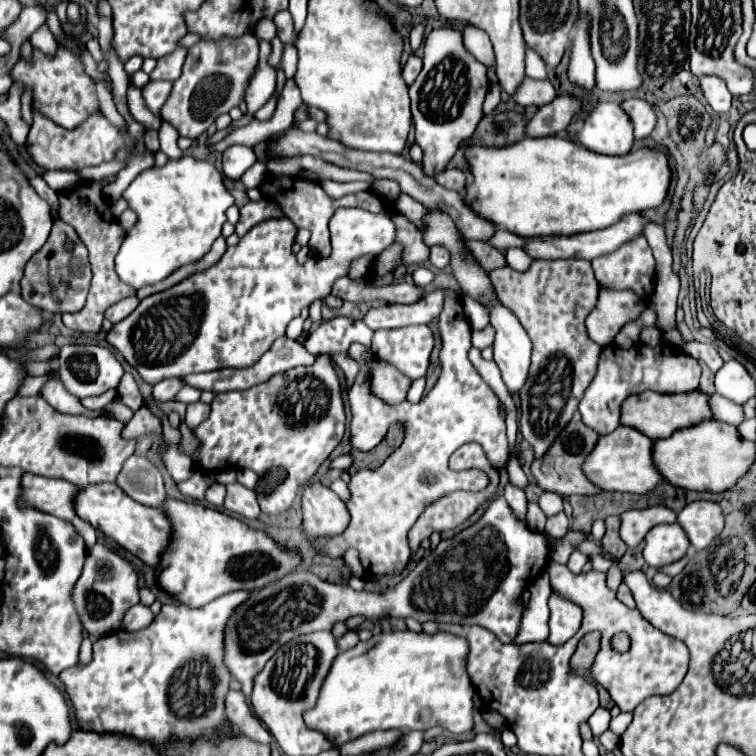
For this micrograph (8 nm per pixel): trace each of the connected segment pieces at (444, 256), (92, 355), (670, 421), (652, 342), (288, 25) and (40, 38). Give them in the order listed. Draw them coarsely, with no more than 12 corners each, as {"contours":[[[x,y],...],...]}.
{"contours":[[[444,246],[430,248],[430,262],[446,268],[450,252]],[[62,346],[58,376],[76,398],[116,388],[112,350]],[[644,392],[624,402],[626,426],[650,440],[712,418],[710,394]],[[644,328],[640,340],[656,346],[662,340],[658,328]],[[288,10],[276,14],[274,24],[284,44],[294,44],[298,34]],[[48,26],[32,34],[30,44],[46,56],[58,50],[56,38]]]}

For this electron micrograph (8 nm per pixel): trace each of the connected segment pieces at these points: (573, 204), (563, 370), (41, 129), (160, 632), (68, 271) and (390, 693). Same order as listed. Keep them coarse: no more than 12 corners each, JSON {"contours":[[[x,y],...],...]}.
{"contours":[[[558,138],[466,150],[466,202],[518,236],[664,204],[666,152]],[[588,260],[488,276],[534,344],[520,430],[538,460],[568,426],[602,348],[584,320]],[[34,110],[26,150],[46,170],[80,170],[134,152],[100,110],[74,130]],[[248,596],[164,604],[60,674],[80,728],[216,730],[224,622]],[[54,220],[28,260],[22,298],[76,312],[90,288],[88,250]],[[410,630],[340,652],[304,712],[334,748],[474,734],[468,644]]]}

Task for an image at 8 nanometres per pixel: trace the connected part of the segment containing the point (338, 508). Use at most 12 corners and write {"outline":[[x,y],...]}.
{"outline":[[322,482],[302,488],[308,536],[332,536],[348,526],[342,500]]}

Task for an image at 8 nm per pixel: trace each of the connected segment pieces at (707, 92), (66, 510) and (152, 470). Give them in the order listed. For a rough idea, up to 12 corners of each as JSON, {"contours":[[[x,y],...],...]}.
{"contours":[[[704,76],[702,92],[718,114],[730,112],[732,94],[726,82]],[[24,474],[26,502],[68,522],[78,486]],[[136,454],[116,484],[146,506],[162,506],[166,490],[160,470]]]}

